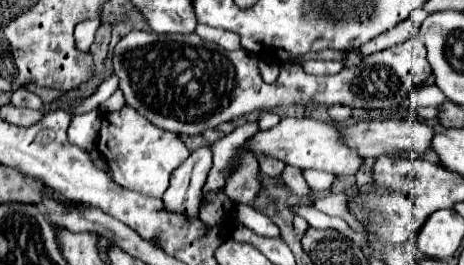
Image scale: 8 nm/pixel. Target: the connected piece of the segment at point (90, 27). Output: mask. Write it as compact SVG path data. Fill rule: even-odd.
M88 19L78 23L74 29L76 46L83 52L88 52L95 40L96 30L100 26L100 20Z

